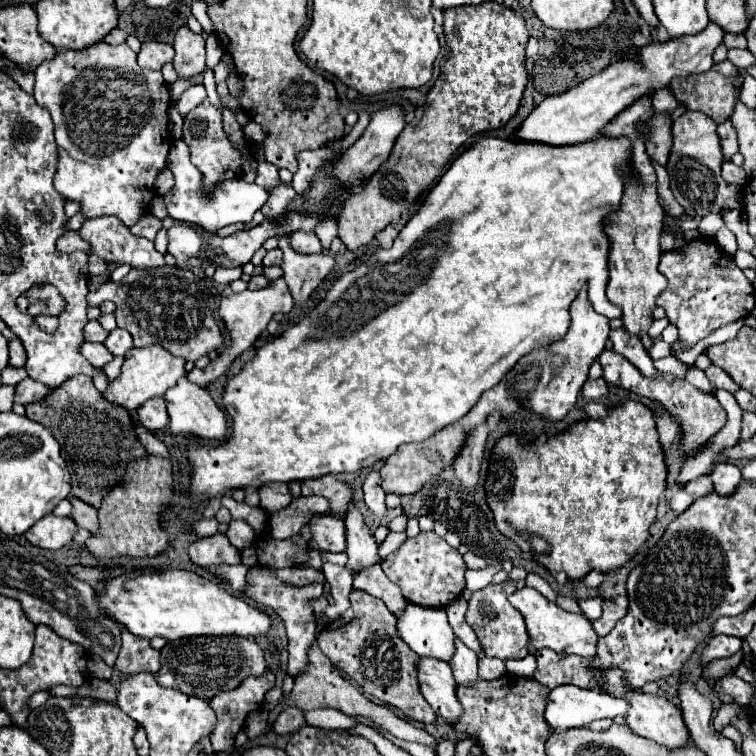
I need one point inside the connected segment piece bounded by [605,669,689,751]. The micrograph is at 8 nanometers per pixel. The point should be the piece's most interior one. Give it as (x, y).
(653, 717)

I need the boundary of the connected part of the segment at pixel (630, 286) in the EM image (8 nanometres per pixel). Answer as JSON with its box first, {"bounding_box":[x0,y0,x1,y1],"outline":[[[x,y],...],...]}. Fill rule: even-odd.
{"bounding_box":[601,97,667,337],"outline":[[[641,97],[635,101],[627,111],[617,115],[603,131],[601,135],[607,137],[619,137],[625,135],[633,141],[633,165],[635,165],[635,179],[631,179],[625,185],[625,193],[621,199],[621,209],[607,219],[605,233],[611,241],[611,255],[609,255],[609,285],[607,285],[607,297],[613,305],[617,305],[623,311],[623,327],[629,335],[639,337],[641,333],[647,333],[653,325],[653,309],[657,307],[659,295],[667,289],[667,279],[659,271],[659,237],[663,233],[663,221],[665,213],[659,205],[657,195],[657,177],[651,167],[651,159],[645,153],[643,135],[635,129],[637,121],[645,121],[653,113],[649,97]]]}

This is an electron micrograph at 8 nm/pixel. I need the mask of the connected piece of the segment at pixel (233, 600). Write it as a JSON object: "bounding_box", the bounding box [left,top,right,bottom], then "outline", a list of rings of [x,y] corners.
{"bounding_box":[97,571,273,641],"outline":[[[149,571],[129,581],[125,575],[119,575],[105,583],[105,587],[107,595],[97,595],[99,607],[117,623],[123,623],[133,635],[145,639],[157,635],[169,641],[199,635],[239,635],[257,639],[265,637],[273,625],[271,615],[245,603],[233,593],[227,593],[225,585],[193,571]]]}

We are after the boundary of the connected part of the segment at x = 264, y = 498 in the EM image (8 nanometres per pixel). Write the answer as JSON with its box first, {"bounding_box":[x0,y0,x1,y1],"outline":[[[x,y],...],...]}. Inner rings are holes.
{"bounding_box":[259,483,293,513],"outline":[[[269,483],[265,487],[259,487],[259,497],[261,497],[261,507],[267,513],[275,513],[293,501],[287,483]]]}

